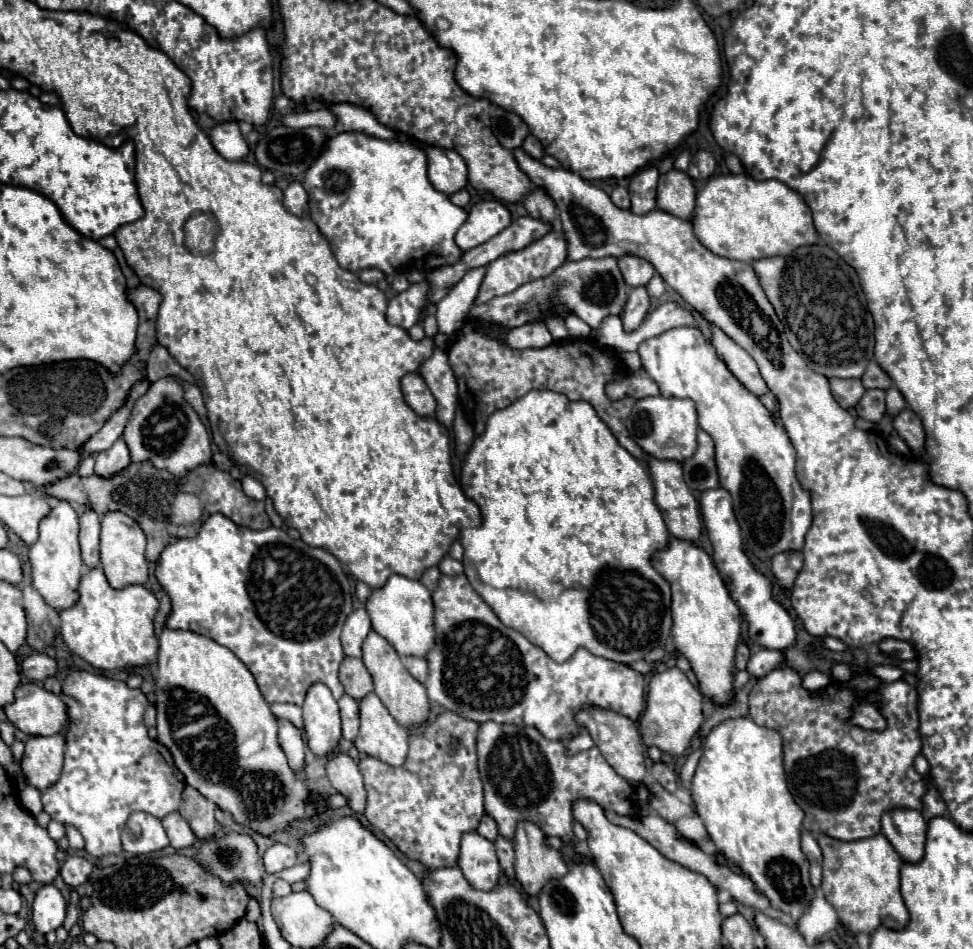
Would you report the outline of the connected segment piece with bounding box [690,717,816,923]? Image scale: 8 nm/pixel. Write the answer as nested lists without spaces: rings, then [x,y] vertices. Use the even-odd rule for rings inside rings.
[[[750,717],[728,719],[720,723],[710,731],[704,741],[704,753],[690,789],[692,799],[696,803],[696,811],[704,821],[704,827],[712,837],[716,849],[752,879],[756,891],[768,897],[774,911],[782,911],[784,915],[792,917],[792,923],[798,923],[798,919],[814,901],[816,891],[810,883],[810,863],[800,851],[800,829],[804,811],[794,803],[786,785],[786,775],[782,769],[780,733],[776,729],[756,725]]]

